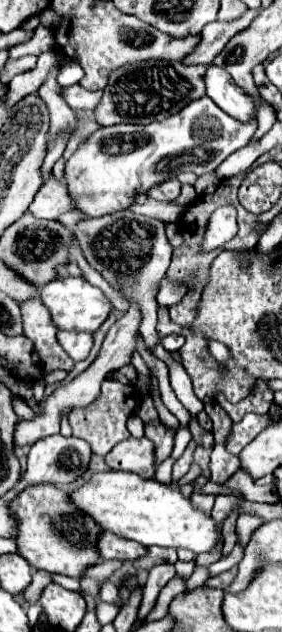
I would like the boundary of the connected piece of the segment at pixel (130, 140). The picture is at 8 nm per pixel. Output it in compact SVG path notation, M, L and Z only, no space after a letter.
M209 97L191 101L177 115L171 115L165 121L101 127L79 145L65 165L69 193L77 203L77 209L87 217L123 211L131 205L131 193L147 193L145 189L159 181L173 179L183 171L193 171L197 175L215 171L225 157L245 147L253 139L255 131L257 121L243 123L231 119Z

